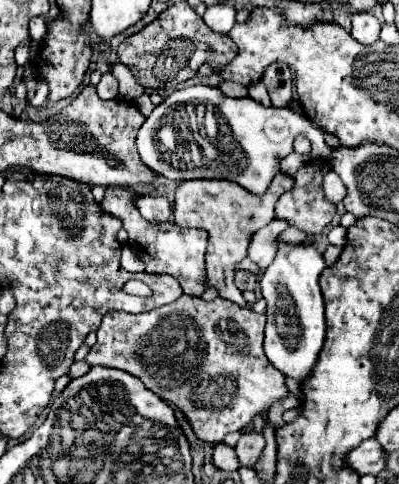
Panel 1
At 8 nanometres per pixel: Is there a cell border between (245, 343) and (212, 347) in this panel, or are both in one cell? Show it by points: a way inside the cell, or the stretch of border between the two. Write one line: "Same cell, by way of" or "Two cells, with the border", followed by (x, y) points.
Same cell, by way of (221, 336)

